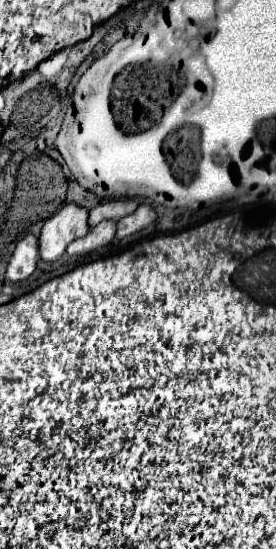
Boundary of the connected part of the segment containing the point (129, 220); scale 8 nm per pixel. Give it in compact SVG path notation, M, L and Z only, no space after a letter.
M140 205L132 215L126 215L118 221L118 233L116 237L118 239L124 239L132 233L138 233L142 229L146 229L148 225L152 225L156 221L156 211L150 207L150 205Z

